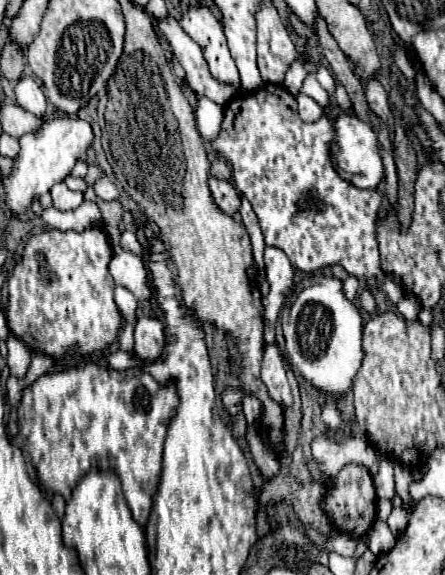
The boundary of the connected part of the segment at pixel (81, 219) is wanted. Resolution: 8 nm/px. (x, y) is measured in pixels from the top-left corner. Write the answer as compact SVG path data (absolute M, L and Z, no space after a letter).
M39 198L33 200L31 210L41 216L49 226L57 228L57 230L75 230L75 232L83 232L87 228L99 226L101 224L101 210L95 202L83 202L79 208L69 210L69 212L61 212L55 208L47 208L43 210L39 204Z

